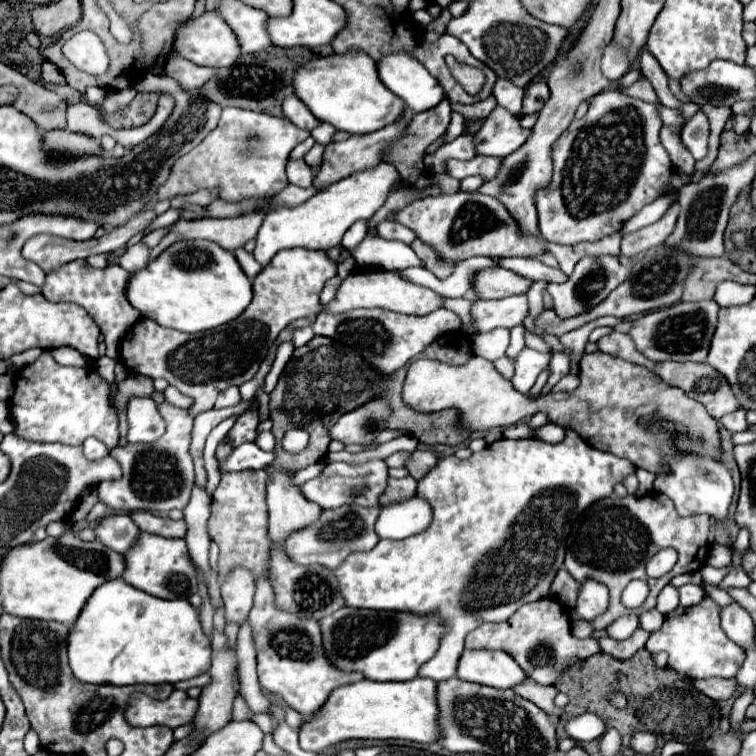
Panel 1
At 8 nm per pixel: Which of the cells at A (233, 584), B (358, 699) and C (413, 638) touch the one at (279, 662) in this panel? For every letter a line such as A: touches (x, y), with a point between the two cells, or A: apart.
A: touches (253, 601)
B: touches (330, 693)
C: touches (329, 659)

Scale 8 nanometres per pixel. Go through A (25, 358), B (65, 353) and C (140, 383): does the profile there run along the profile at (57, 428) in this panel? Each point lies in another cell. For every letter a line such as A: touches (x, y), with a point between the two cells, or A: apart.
A: touches (33, 362)
B: touches (66, 366)
C: touches (118, 422)

